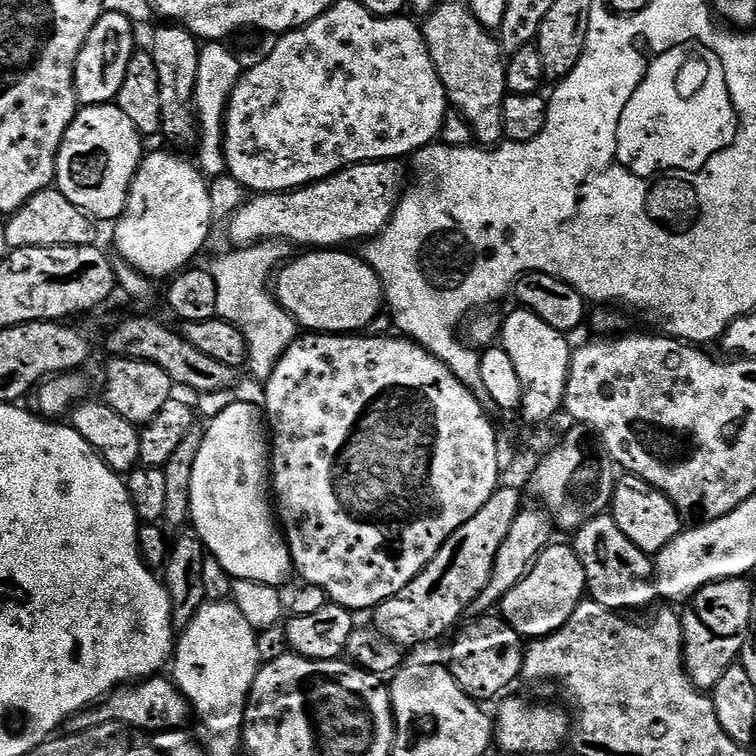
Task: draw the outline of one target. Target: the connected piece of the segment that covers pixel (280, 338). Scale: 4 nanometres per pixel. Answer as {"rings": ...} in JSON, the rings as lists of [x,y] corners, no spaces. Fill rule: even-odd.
{"rings":[[[280,242],[250,244],[228,250],[225,256],[210,264],[214,282],[218,286],[217,317],[236,324],[248,343],[247,371],[252,371],[260,382],[270,378],[278,358],[298,339],[298,325],[287,310],[276,301],[270,291],[274,273],[285,263],[285,245]]]}

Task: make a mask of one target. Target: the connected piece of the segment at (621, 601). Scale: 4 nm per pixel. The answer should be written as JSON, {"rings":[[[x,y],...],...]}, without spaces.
{"rings":[[[610,514],[596,516],[583,524],[574,534],[574,547],[586,570],[591,599],[613,610],[651,609],[657,603],[655,563],[651,555],[630,542]]]}

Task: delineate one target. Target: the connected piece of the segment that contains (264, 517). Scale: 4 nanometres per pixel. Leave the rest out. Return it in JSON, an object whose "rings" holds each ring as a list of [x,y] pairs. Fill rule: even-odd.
{"rings":[[[240,400],[230,402],[222,414],[211,417],[204,428],[202,446],[198,450],[198,458],[194,462],[194,474],[190,482],[190,502],[192,503],[192,514],[190,517],[191,527],[202,538],[204,545],[208,547],[209,553],[220,565],[226,569],[233,578],[237,580],[249,580],[252,583],[262,583],[280,586],[284,579],[293,575],[292,555],[288,549],[288,542],[284,539],[283,531],[278,523],[278,517],[274,511],[274,497],[270,491],[270,436],[266,431],[266,416],[259,407],[256,408],[246,401]]]}

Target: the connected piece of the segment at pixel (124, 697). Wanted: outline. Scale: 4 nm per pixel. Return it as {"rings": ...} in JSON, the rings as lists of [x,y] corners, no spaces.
{"rings":[[[149,678],[139,681],[135,686],[121,686],[114,692],[109,692],[99,704],[85,708],[77,716],[68,721],[66,728],[68,732],[81,732],[90,730],[90,726],[98,726],[106,722],[122,722],[133,730],[155,734],[172,729],[183,729],[190,717],[190,705],[186,697],[181,694],[171,679]]]}

